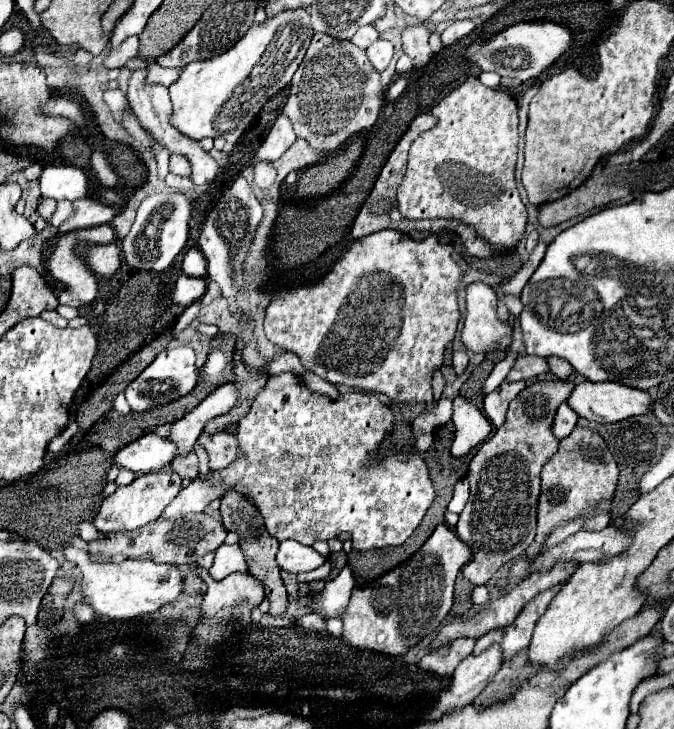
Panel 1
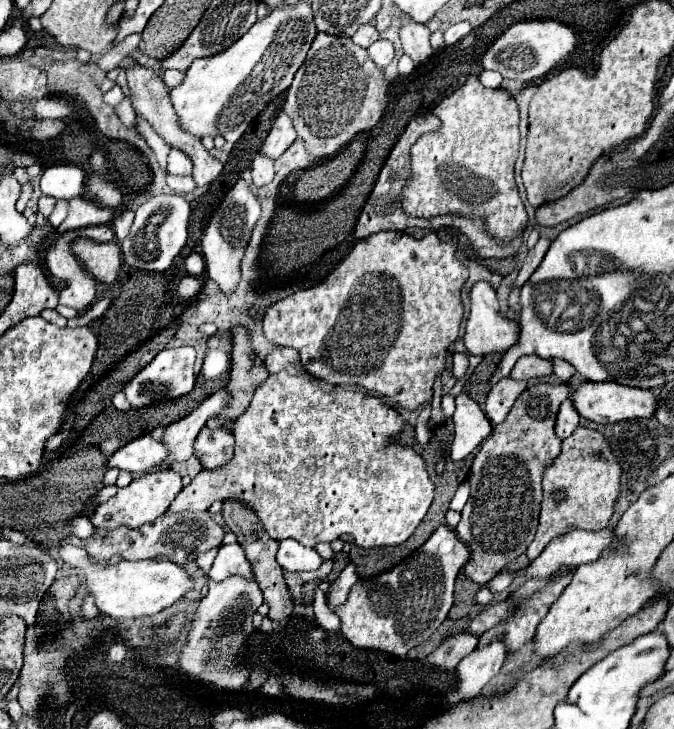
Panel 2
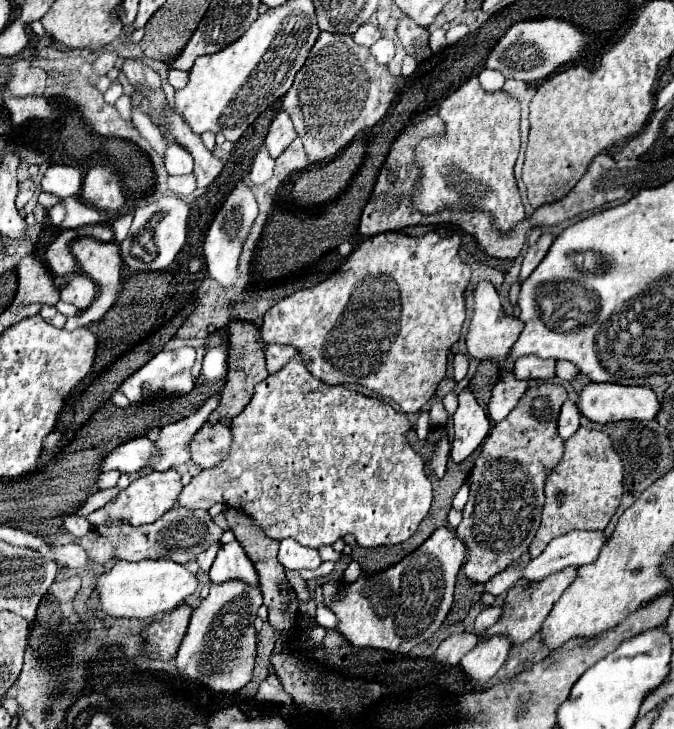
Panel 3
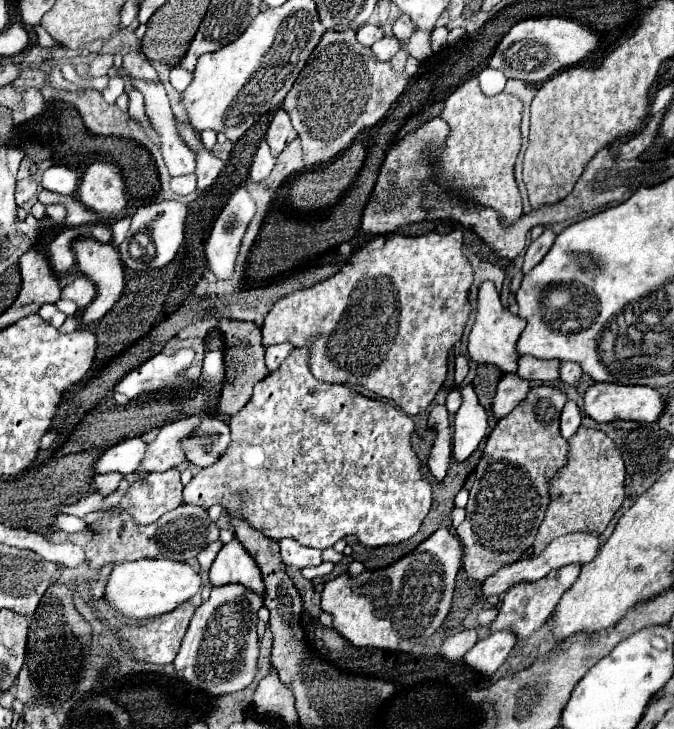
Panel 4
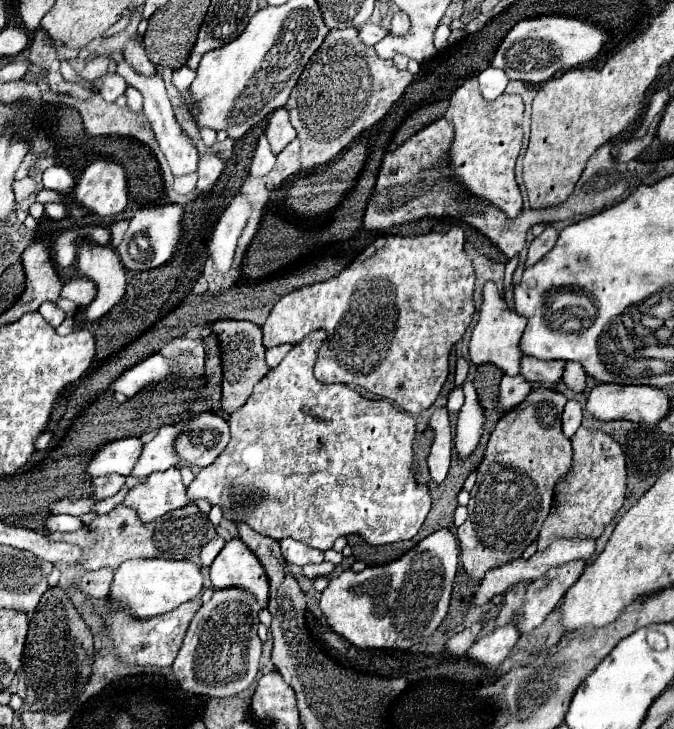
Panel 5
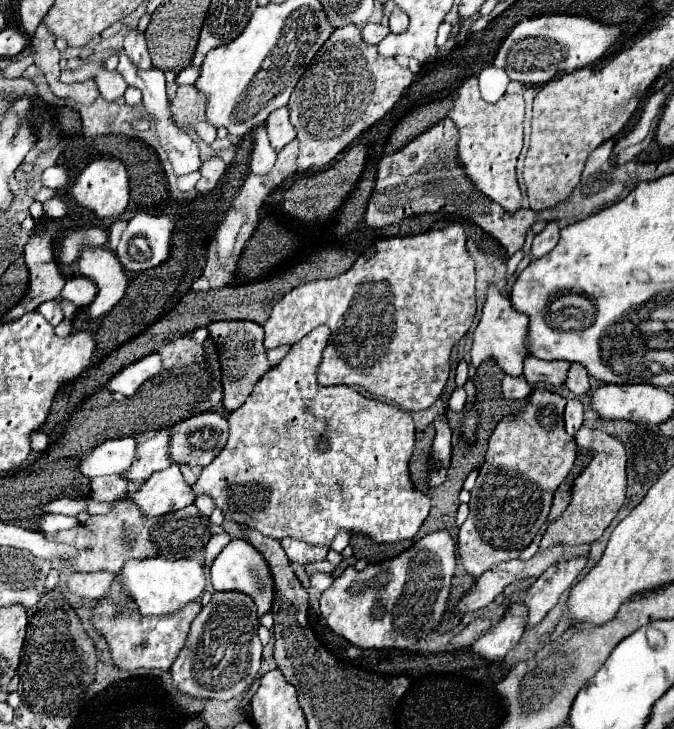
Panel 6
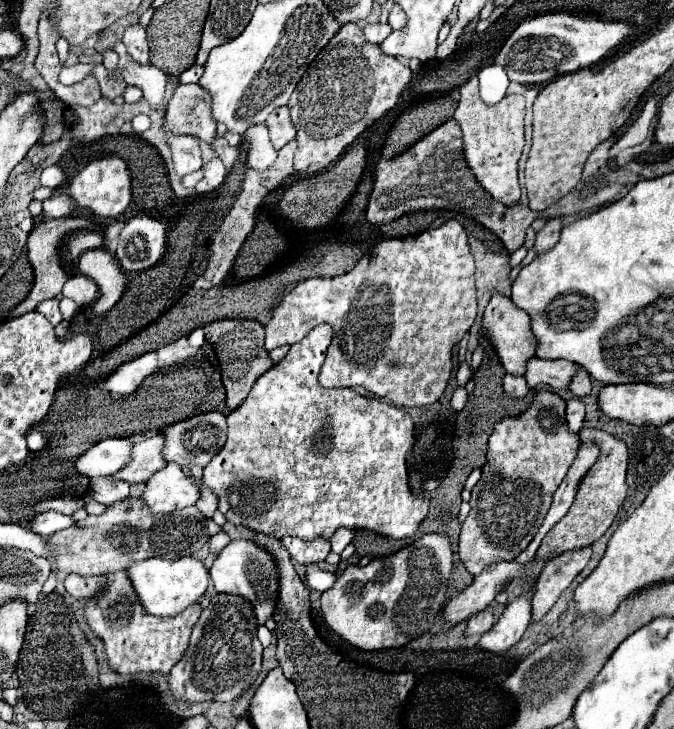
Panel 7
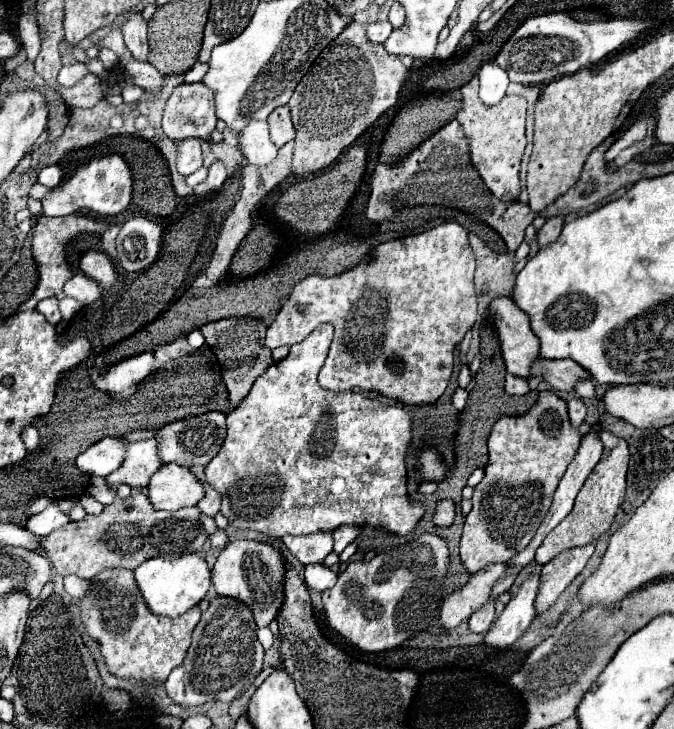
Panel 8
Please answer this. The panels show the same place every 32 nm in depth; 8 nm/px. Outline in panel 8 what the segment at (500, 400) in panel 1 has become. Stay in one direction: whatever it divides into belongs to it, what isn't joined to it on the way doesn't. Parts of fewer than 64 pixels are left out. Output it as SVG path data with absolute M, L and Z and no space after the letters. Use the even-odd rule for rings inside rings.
M506 374L506 392L512 394L512 396L522 396L526 394L530 388L528 388L528 382L524 378L518 378L514 374Z

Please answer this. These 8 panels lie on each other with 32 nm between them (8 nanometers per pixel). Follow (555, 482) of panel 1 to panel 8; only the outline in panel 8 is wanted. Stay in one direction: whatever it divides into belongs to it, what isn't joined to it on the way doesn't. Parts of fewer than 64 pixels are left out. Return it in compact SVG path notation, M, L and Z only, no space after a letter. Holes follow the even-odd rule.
M602 432L600 436L604 442L604 454L602 454L600 462L596 464L596 468L590 472L588 480L584 482L584 488L578 492L572 512L544 538L542 546L536 550L538 564L546 564L562 550L568 550L574 546L584 546L584 544L596 540L614 522L618 504L624 500L624 492L626 492L626 470L628 470L630 452L628 452L626 440L622 440L610 432Z

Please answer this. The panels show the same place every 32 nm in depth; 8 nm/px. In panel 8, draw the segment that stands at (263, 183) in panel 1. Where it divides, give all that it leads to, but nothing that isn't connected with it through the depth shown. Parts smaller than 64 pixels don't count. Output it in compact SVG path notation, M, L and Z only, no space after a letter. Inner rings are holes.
M252 120L248 128L240 130L238 146L242 154L256 166L266 166L276 158L278 148L268 136L268 124L264 120Z

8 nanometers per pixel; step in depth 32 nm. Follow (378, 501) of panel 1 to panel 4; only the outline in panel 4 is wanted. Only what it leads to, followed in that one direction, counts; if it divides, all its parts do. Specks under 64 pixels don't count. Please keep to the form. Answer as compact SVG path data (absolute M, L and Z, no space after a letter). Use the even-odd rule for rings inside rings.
M308 344L302 346L302 348L294 348L292 354L280 364L278 370L270 372L264 380L260 380L254 386L254 394L248 400L248 404L238 414L234 414L228 424L230 424L230 432L232 432L232 442L230 442L226 454L216 464L200 470L192 478L192 482L184 488L184 502L186 504L208 506L208 508L214 506L214 504L220 504L228 516L246 520L248 524L252 524L252 528L260 530L264 536L268 536L272 540L294 538L304 546L320 548L320 550L334 546L336 540L340 540L340 538L344 538L348 534L358 536L358 540L364 546L398 544L402 540L412 538L418 532L422 520L426 518L426 514L430 510L432 490L430 490L430 484L420 474L420 460L416 458L416 454L412 450L412 444L410 444L410 438L412 438L412 434L416 430L414 420L406 412L396 410L386 400L372 400L372 398L366 398L366 396L358 394L356 390L352 390L348 386L326 384L326 382L316 380L312 376L312 372L310 372L310 348L308 348Z

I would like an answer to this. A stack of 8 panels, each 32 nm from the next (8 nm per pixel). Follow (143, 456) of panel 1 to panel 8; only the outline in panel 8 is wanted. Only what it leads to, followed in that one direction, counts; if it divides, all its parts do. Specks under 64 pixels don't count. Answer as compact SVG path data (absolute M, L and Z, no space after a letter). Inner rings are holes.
M102 438L76 458L76 466L90 476L108 476L108 472L114 472L120 466L120 460L124 460L120 440Z

